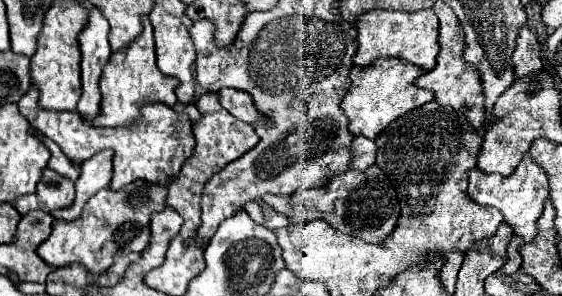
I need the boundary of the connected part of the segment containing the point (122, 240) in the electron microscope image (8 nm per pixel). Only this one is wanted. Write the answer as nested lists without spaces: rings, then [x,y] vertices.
[[[110,188],[94,194],[82,210],[82,216],[74,222],[54,220],[50,236],[36,250],[40,258],[52,268],[64,268],[68,264],[82,264],[92,274],[102,274],[114,264],[120,252],[144,252],[150,244],[150,216],[160,212],[166,202],[166,190],[148,192],[112,192]]]

